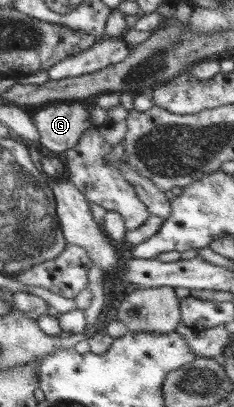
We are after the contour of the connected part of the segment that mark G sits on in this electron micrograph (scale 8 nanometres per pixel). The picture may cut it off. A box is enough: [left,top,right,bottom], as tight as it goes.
[31,101,91,156]

